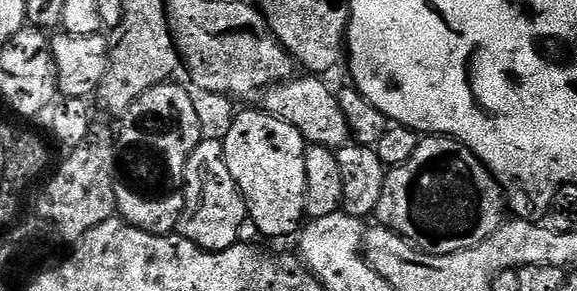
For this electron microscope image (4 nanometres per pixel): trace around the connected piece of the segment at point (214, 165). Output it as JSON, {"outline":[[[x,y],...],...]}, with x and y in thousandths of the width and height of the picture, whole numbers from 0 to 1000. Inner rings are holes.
{"outline":[[[355,478],[338,509],[338,540],[352,540],[352,625],[345,636],[345,694],[336,694],[321,759],[321,808],[341,849],[360,869],[381,869],[416,838],[421,770],[430,770],[428,701],[404,615],[404,598],[386,543],[386,505],[378,481]],[[338,718],[338,722],[336,722]],[[331,746],[331,749],[329,749]],[[324,773],[324,787],[322,787]]]}

